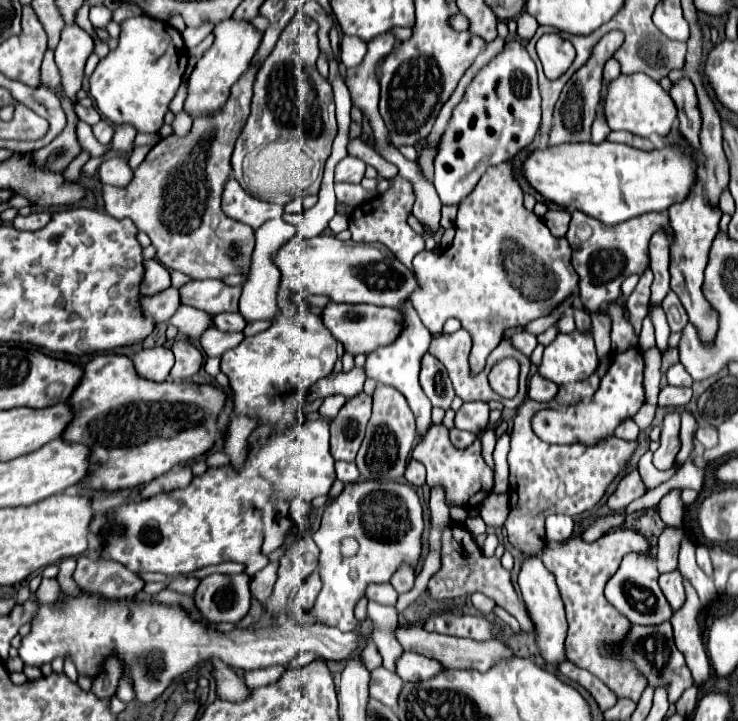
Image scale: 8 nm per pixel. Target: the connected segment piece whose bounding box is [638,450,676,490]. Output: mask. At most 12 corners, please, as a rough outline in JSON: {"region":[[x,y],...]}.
{"region":[[652,452],[638,462],[644,486],[656,488],[664,480],[670,480],[676,470],[660,472],[652,464]]}

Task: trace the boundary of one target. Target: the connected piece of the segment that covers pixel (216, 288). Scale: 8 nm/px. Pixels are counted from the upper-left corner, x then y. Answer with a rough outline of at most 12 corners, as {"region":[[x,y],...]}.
{"region":[[222,280],[180,288],[182,304],[210,316],[238,312],[242,288]]}

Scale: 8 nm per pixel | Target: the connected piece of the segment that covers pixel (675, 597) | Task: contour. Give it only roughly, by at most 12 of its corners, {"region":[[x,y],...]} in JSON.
{"region":[[680,572],[660,576],[660,588],[672,606],[686,600]]}

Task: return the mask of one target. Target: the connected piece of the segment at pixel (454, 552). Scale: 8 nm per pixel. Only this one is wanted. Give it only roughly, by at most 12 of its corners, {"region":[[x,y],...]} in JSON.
{"region":[[456,520],[440,538],[440,570],[428,596],[482,592],[520,628],[532,624],[496,556],[484,556]]}

